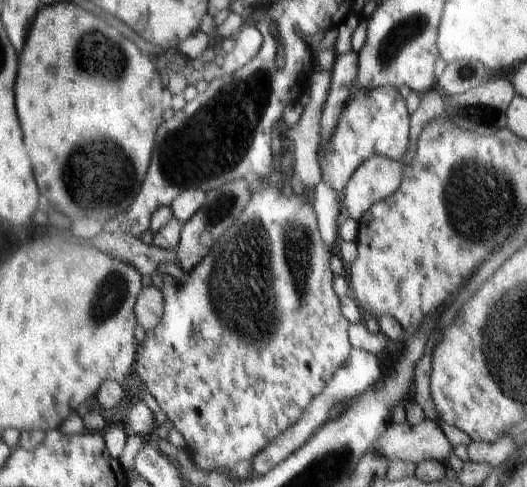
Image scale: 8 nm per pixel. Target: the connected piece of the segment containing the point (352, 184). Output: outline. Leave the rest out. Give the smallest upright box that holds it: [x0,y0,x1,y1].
[341,155,404,222]

